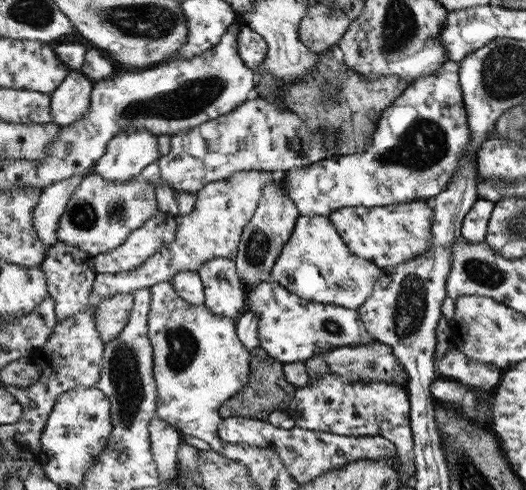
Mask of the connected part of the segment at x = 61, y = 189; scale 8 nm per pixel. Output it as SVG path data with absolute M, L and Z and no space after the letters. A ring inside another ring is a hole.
M90 173L79 174L59 181L43 192L42 200L34 212L34 221L39 238L49 246L49 249L60 243L59 226L63 215L67 213L75 192L89 175Z

